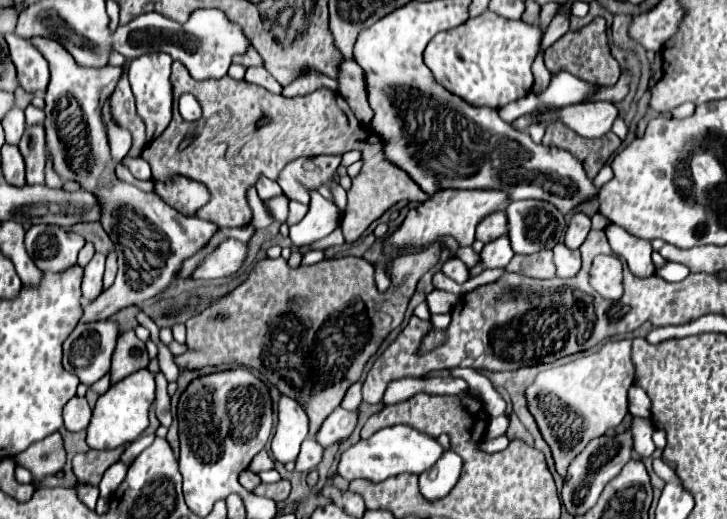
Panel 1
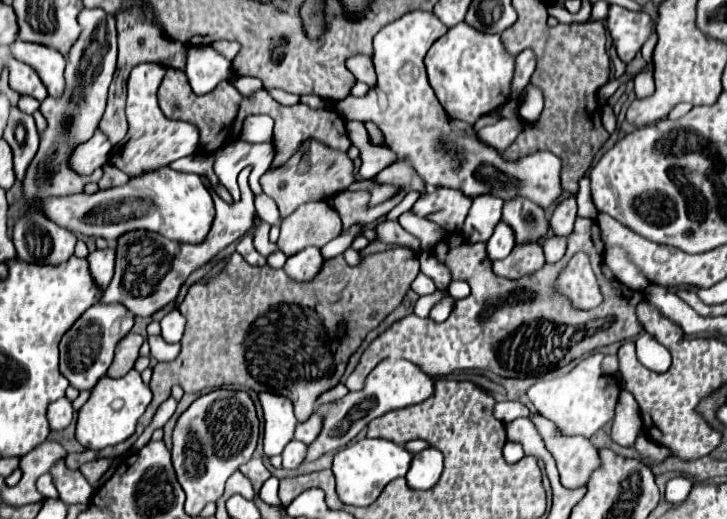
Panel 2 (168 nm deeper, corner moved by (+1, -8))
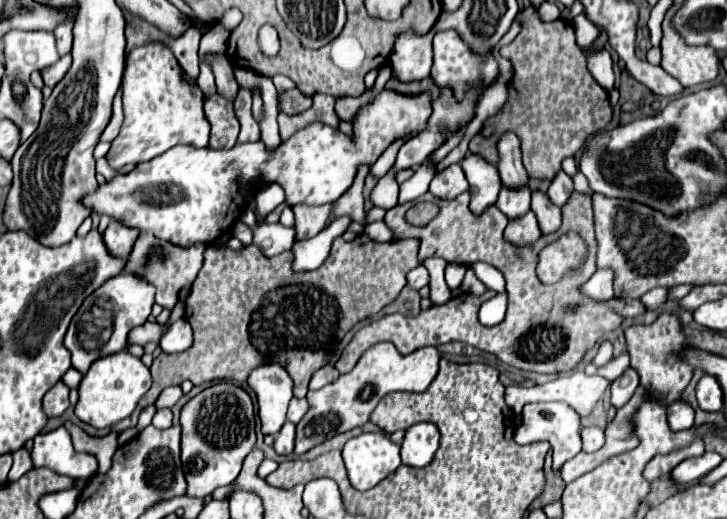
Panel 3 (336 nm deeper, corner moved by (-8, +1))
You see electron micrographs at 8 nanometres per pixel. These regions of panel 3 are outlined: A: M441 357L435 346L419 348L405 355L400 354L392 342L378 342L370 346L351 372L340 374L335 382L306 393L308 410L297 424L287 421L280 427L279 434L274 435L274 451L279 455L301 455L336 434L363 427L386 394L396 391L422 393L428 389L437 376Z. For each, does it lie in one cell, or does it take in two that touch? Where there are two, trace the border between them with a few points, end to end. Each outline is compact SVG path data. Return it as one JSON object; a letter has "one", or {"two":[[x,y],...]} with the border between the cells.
{"A":{"two":[[295,424],[294,439],[293,453]]}}

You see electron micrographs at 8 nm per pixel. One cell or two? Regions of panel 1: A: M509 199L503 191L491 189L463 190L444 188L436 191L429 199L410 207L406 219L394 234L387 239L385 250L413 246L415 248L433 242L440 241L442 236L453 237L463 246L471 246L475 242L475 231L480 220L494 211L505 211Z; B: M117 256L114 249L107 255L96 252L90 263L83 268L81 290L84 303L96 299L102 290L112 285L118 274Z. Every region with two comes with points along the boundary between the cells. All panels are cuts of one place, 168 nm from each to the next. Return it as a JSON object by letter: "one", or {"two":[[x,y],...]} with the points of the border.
{"A":"one","B":{"two":[[106,255],[101,278],[101,287],[103,289]]}}

